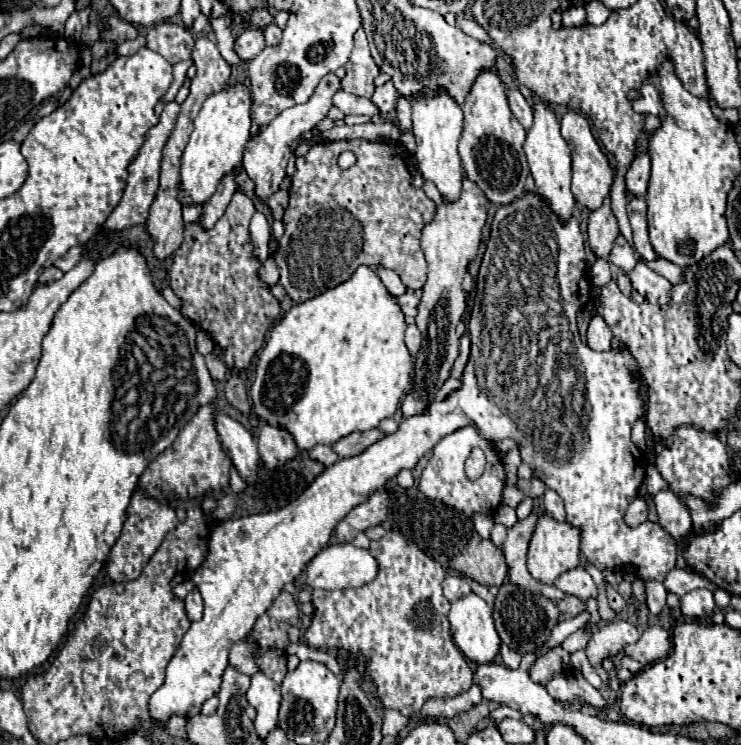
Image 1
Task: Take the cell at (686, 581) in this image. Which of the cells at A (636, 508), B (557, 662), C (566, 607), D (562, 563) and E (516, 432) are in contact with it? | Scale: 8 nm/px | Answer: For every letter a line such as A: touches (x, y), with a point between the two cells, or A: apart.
A: apart
B: apart
C: apart
D: apart
E: touches (667, 574)

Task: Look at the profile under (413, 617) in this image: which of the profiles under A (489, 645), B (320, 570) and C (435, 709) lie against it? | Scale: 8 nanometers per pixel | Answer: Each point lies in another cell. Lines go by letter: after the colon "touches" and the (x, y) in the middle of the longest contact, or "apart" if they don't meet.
A: touches (453, 639)
B: touches (356, 586)
C: touches (446, 697)

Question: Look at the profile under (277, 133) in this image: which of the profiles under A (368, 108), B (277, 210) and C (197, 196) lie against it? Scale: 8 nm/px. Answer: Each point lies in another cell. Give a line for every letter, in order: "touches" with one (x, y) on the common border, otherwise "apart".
A: touches (333, 95)
B: touches (271, 195)
C: touches (244, 150)

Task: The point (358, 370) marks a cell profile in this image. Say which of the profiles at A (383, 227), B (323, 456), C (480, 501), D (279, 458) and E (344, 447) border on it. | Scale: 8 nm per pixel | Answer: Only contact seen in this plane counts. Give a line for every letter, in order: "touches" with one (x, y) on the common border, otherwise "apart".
A: touches (336, 284)
B: touches (317, 444)
C: apart
D: touches (284, 429)
E: touches (353, 432)

